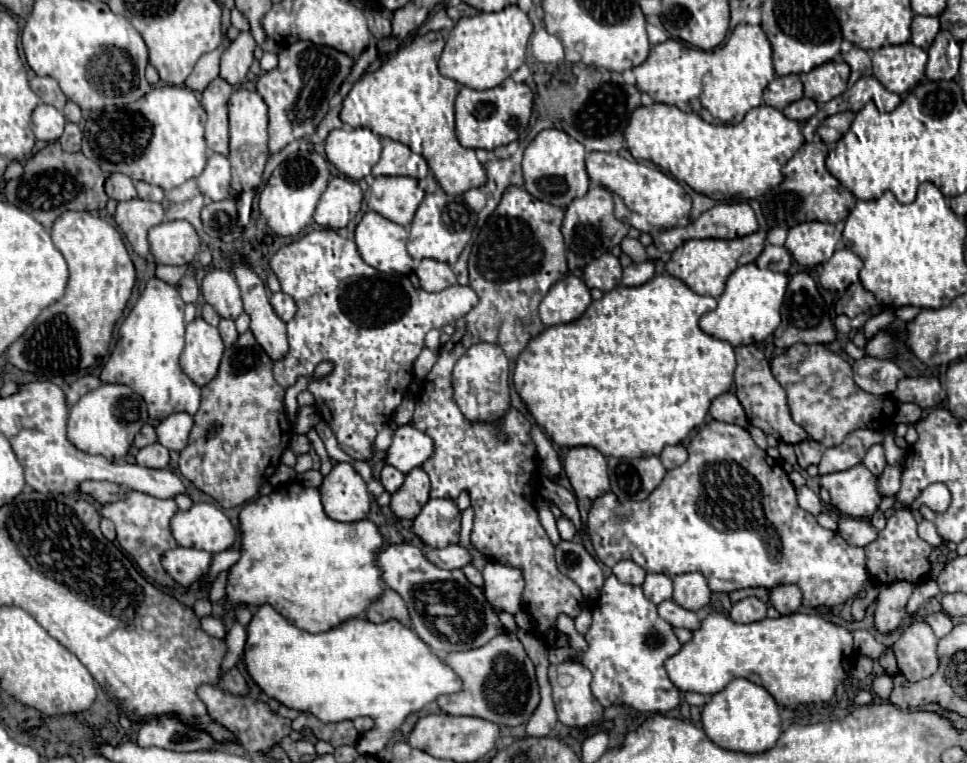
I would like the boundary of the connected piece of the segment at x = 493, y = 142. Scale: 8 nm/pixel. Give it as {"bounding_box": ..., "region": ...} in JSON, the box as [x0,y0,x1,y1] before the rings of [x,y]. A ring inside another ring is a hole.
{"bounding_box":[456,77,532,151],"region":[[[510,77],[502,85],[486,91],[462,87],[456,97],[456,135],[460,145],[470,149],[492,151],[496,147],[518,141],[520,133],[528,129],[532,117],[532,103],[532,89],[526,83],[516,83]]]}

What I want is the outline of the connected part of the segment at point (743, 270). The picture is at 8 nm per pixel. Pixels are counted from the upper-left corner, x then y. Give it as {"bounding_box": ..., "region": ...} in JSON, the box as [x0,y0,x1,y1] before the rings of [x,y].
{"bounding_box":[700,263,788,345],"region":[[[754,263],[738,267],[726,281],[726,291],[718,297],[718,307],[700,319],[700,329],[730,345],[760,343],[780,325],[780,307],[788,289],[788,275],[760,269]]]}

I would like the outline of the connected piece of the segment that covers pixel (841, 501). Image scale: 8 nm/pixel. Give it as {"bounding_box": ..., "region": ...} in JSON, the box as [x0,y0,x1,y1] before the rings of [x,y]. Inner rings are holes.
{"bounding_box":[820,463,878,519],"region":[[[862,463],[840,473],[820,475],[820,485],[828,489],[832,505],[848,517],[870,519],[878,509],[876,477]]]}

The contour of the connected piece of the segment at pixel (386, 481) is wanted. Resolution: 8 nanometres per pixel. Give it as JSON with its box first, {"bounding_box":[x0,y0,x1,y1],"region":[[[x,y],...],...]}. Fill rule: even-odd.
{"bounding_box":[380,465,404,493],"region":[[[386,465],[384,469],[382,469],[382,475],[380,475],[380,481],[382,481],[382,485],[384,485],[384,489],[388,491],[388,493],[394,493],[396,489],[400,489],[400,485],[404,483],[404,473],[400,473],[396,467],[392,467],[392,465]]]}

